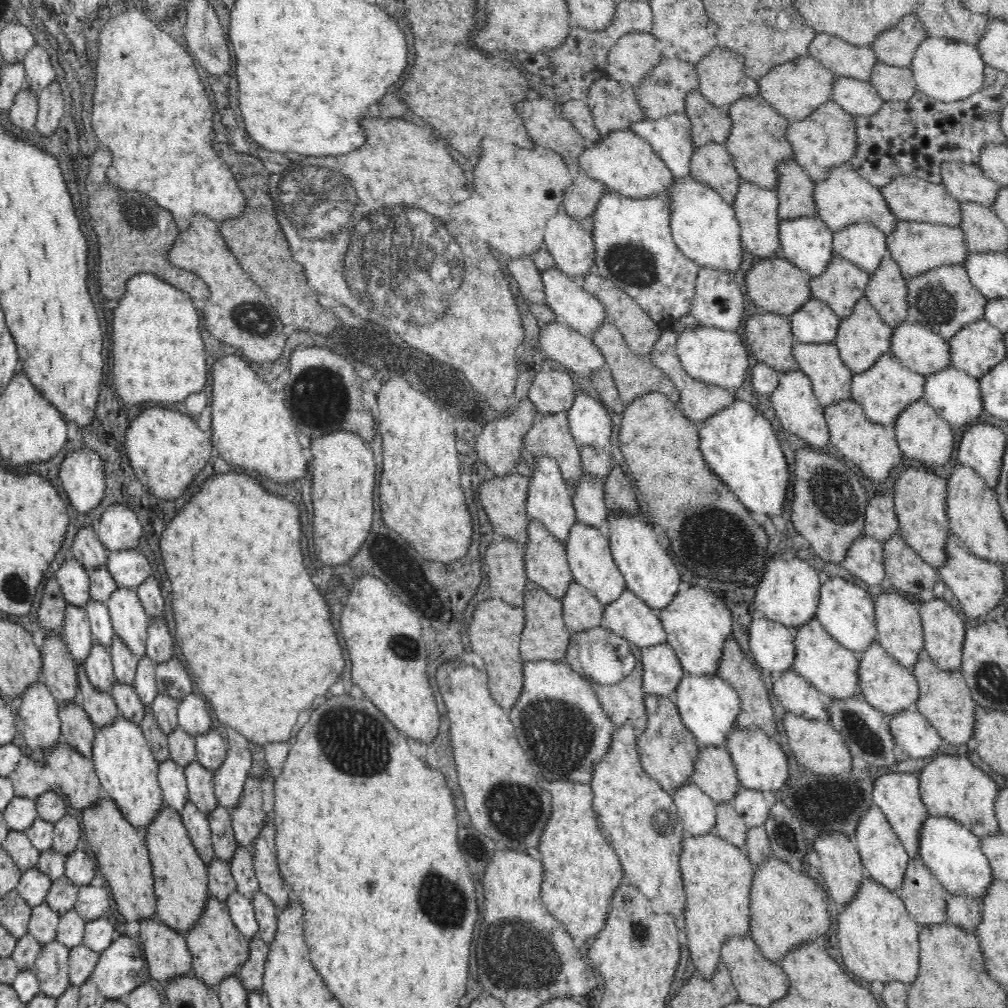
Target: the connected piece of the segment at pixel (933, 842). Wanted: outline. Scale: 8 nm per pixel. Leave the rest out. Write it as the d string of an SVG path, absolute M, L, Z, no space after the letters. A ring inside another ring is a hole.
M929 815L921 822L918 855L948 894L972 896L981 903L989 882L994 880L988 858L981 851L981 840L951 817Z

